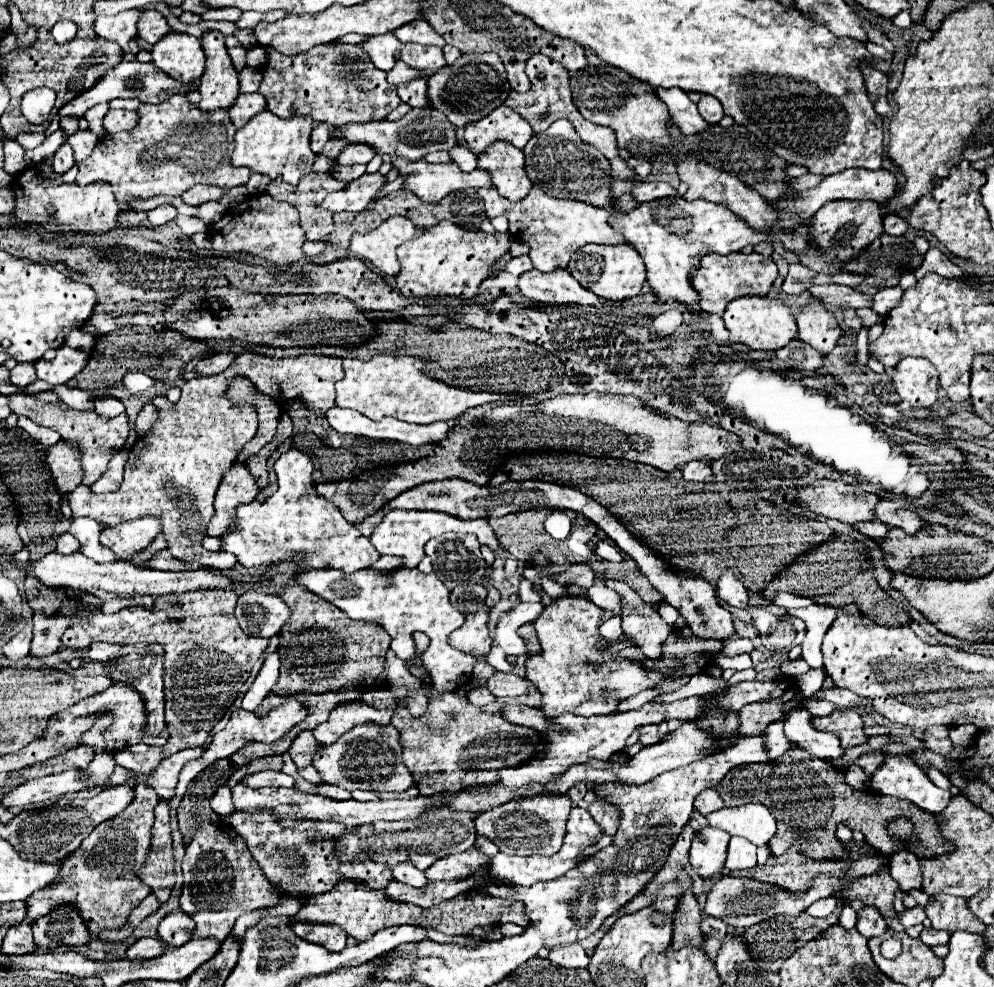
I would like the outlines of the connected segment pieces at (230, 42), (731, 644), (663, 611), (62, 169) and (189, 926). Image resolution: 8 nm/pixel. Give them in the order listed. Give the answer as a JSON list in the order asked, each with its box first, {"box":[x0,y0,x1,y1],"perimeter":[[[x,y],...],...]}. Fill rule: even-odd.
[{"box":[225,36,247,72],"perimeter":[[[227,36],[227,38],[225,38],[225,46],[227,46],[227,52],[229,52],[231,60],[233,60],[235,70],[237,70],[237,72],[243,70],[243,68],[247,66],[247,64],[245,64],[245,54],[247,54],[247,50],[237,42],[235,36]]]},{"box":[721,638,753,656],"perimeter":[[[733,638],[727,640],[721,648],[723,656],[739,656],[739,654],[749,654],[753,650],[753,642],[751,640],[741,640],[741,638]]]},{"box":[659,602,685,628],"perimeter":[[[661,602],[661,604],[659,604],[659,614],[661,614],[661,618],[663,618],[663,622],[665,622],[667,626],[671,626],[671,628],[675,628],[675,626],[685,628],[685,620],[683,620],[683,616],[679,616],[679,612],[677,612],[671,604]]]},{"box":[53,144,75,174],"perimeter":[[[65,144],[65,146],[61,146],[61,148],[57,150],[57,154],[55,154],[55,162],[53,162],[53,168],[55,168],[55,172],[65,174],[65,172],[67,172],[69,168],[73,168],[73,166],[75,166],[73,150],[71,150],[69,144]]]},{"box":[159,910,195,946],"perimeter":[[[175,910],[167,914],[159,924],[159,938],[169,946],[183,946],[191,940],[191,932],[195,930],[195,922],[183,910]]]}]

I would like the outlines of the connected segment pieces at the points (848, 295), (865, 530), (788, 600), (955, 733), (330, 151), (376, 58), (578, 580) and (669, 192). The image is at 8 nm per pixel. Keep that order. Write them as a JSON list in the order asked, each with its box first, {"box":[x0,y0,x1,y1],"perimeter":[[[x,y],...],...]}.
[{"box":[807,284,871,308],"perimeter":[[[827,284],[827,286],[811,286],[807,290],[813,298],[821,300],[823,304],[831,306],[831,308],[841,308],[841,306],[849,306],[849,308],[869,308],[871,304],[871,296],[857,292],[855,288],[849,286],[841,286],[841,284]]]},{"box":[853,522,889,540],"perimeter":[[[859,522],[859,524],[855,524],[853,528],[857,528],[863,536],[867,536],[867,538],[873,538],[873,540],[881,540],[885,534],[887,534],[887,530],[889,528],[885,528],[881,522]]]},{"box":[773,592,813,608],"perimeter":[[[780,592],[773,598],[773,604],[785,608],[804,608],[813,603],[811,598],[793,596],[793,594],[787,592]]]},{"box":[949,724,977,744],"perimeter":[[[965,724],[965,726],[951,726],[951,730],[949,730],[949,740],[951,740],[953,744],[961,744],[961,742],[973,738],[975,732],[977,732],[977,730],[975,730],[975,726],[971,726],[971,724]]]},{"box":[319,138,345,160],"perimeter":[[[331,138],[325,146],[323,146],[323,150],[319,152],[321,156],[327,156],[327,158],[331,158],[331,160],[335,160],[335,154],[339,154],[343,148],[345,148],[345,140],[343,138]]]},{"box":[361,32,403,72],"perimeter":[[[389,32],[389,34],[383,34],[383,36],[371,36],[371,38],[367,38],[367,42],[363,42],[361,48],[367,52],[369,60],[379,70],[389,72],[395,66],[393,54],[395,54],[395,50],[401,50],[403,44]]]},{"box":[555,564,593,588],"perimeter":[[[573,564],[569,566],[561,576],[557,574],[555,580],[563,586],[569,586],[569,584],[577,584],[581,588],[589,588],[593,584],[593,570],[587,566],[587,564]]]},{"box":[633,182,677,204],"perimeter":[[[639,182],[633,188],[633,198],[643,204],[643,202],[651,202],[651,200],[659,200],[659,198],[667,198],[667,196],[675,196],[677,192],[665,184],[665,182]]]}]

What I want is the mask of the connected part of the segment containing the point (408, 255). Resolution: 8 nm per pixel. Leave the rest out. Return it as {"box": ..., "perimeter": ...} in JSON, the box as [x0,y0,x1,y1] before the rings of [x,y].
{"box":[397,220,513,300],"perimeter":[[[443,220],[397,248],[397,256],[401,262],[397,288],[407,298],[471,300],[477,294],[479,284],[487,276],[489,268],[501,260],[511,242],[513,236],[509,234],[471,232]]]}

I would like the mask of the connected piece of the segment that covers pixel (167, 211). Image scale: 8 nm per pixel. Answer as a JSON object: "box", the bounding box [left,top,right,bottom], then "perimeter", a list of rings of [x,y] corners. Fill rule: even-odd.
{"box":[147,206,177,226],"perimeter":[[[157,206],[155,210],[147,212],[147,220],[151,226],[163,226],[175,220],[175,216],[177,216],[177,210],[173,206]]]}

